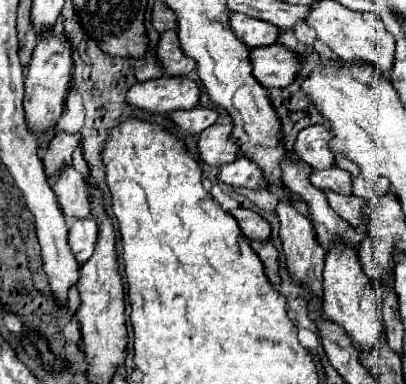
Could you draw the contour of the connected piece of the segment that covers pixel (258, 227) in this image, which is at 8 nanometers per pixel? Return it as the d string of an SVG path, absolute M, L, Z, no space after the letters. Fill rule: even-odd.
M239 207L239 209L233 209L231 215L237 219L239 229L243 231L243 235L249 241L265 241L265 239L269 239L271 225L259 213L255 213L251 209L245 209L245 207Z

